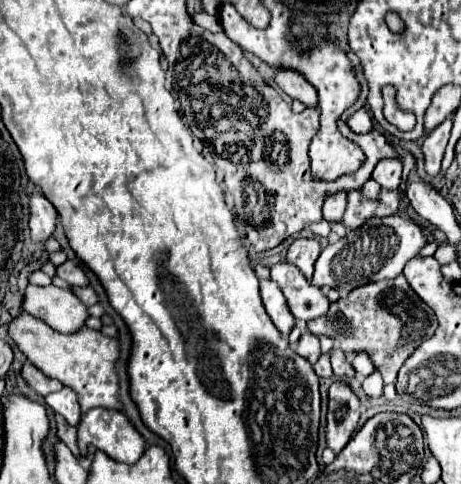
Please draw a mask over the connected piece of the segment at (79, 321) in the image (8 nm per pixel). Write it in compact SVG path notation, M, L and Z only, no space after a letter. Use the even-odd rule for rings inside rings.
M28 285L24 297L24 311L44 319L60 333L76 333L90 317L88 307L70 291L54 285L34 287Z

